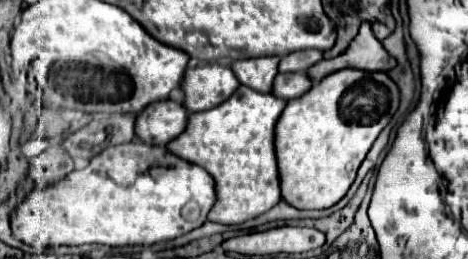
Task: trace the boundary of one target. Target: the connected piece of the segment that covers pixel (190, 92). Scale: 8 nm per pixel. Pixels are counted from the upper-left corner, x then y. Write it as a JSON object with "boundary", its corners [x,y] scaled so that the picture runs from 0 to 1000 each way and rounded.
{"boundary":[[[429,243],[395,274],[387,320],[395,359],[395,413],[408,436],[455,421],[494,375],[511,328],[515,320],[494,259],[472,243]]]}

